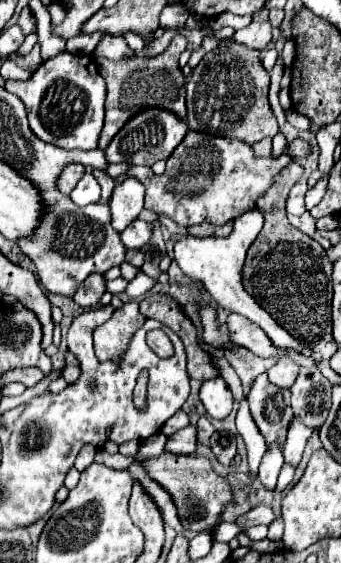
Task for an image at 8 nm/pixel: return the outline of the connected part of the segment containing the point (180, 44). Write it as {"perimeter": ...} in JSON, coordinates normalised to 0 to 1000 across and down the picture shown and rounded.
{"perimeter":[[[516,59],[493,87],[457,101],[387,101],[340,108],[340,137],[305,137],[317,151],[317,172],[311,172],[311,208],[305,208],[305,229],[293,240],[287,261],[305,268],[317,254],[334,247],[340,233],[364,226],[399,197],[422,197],[422,190],[457,190],[457,194],[493,194],[516,208],[540,211],[545,204],[545,137],[534,123],[522,119],[522,101],[545,87],[551,69],[534,59]]]}

